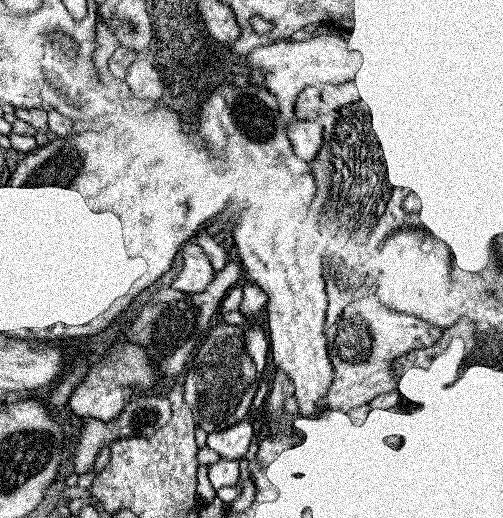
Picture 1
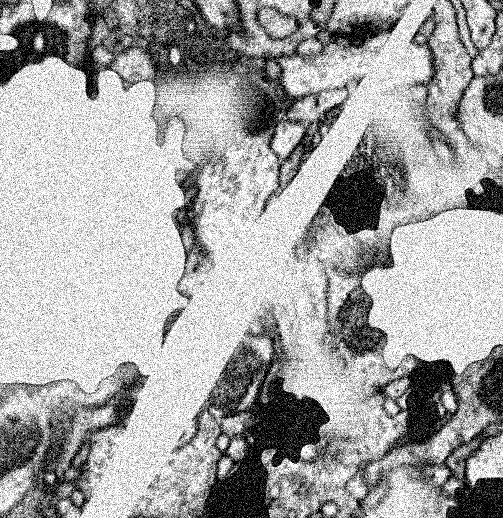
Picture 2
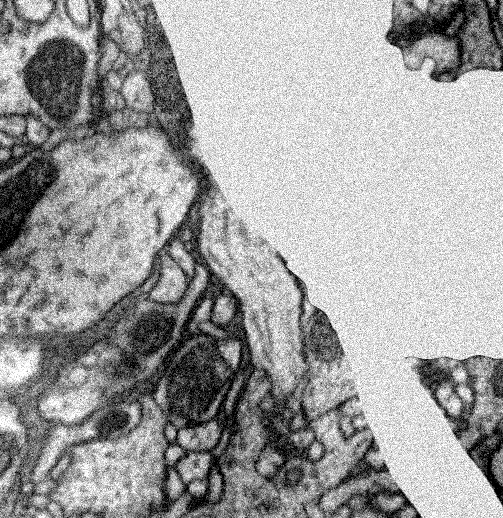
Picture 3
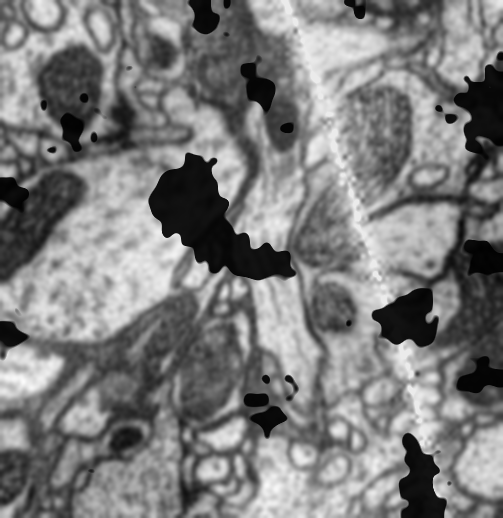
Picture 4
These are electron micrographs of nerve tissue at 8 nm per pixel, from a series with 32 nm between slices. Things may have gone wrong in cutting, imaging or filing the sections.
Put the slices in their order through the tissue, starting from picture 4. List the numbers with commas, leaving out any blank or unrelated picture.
4, 1, 3, 2

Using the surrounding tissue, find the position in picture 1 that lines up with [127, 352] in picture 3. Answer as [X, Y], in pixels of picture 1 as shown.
[154, 346]

